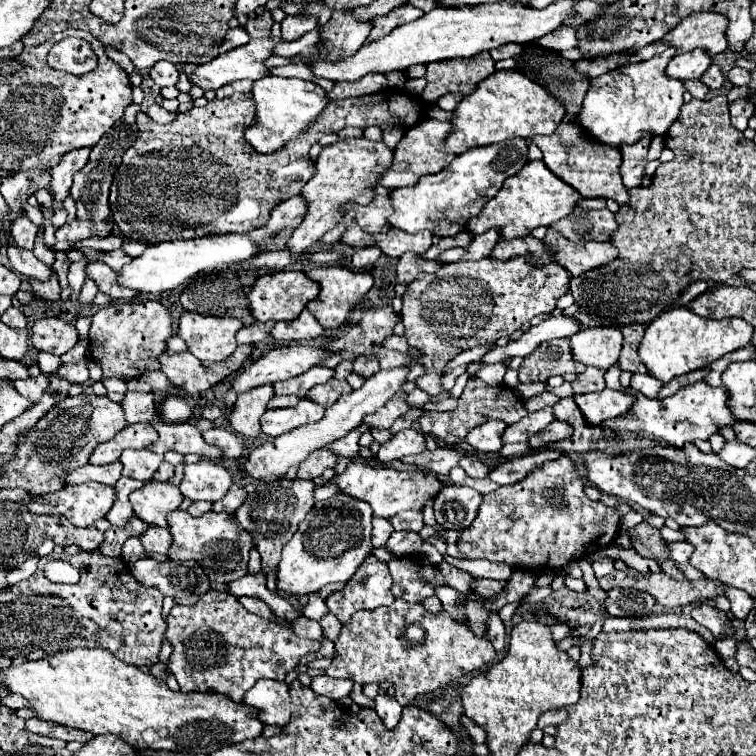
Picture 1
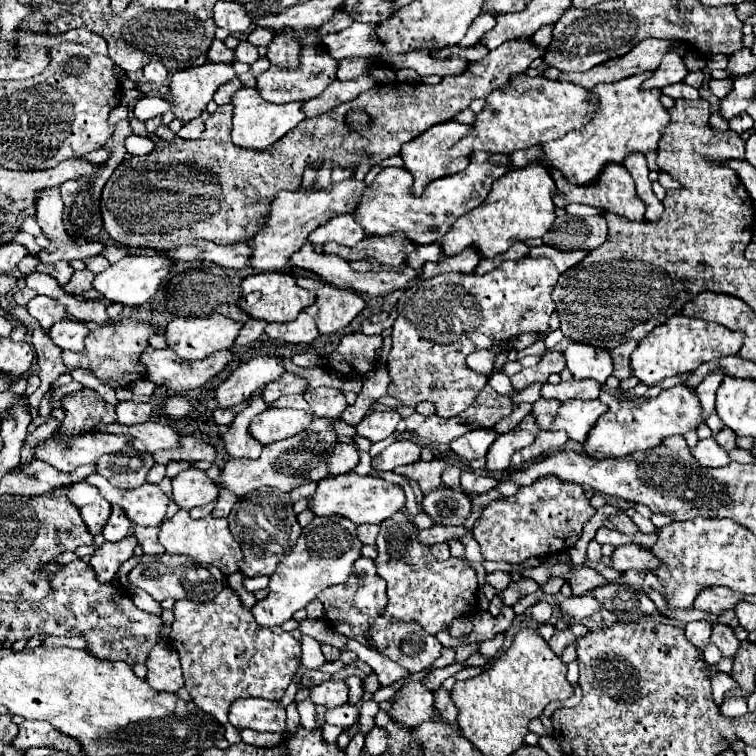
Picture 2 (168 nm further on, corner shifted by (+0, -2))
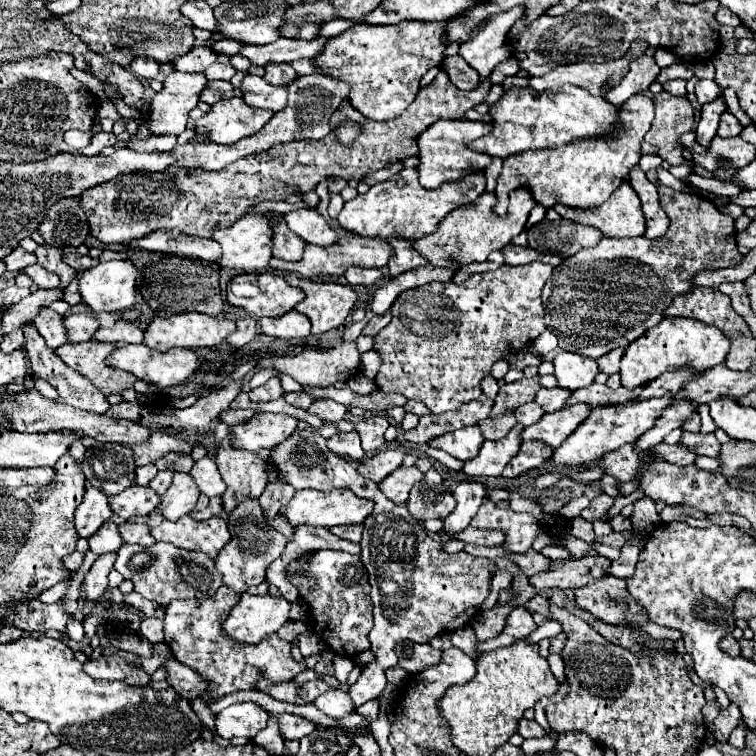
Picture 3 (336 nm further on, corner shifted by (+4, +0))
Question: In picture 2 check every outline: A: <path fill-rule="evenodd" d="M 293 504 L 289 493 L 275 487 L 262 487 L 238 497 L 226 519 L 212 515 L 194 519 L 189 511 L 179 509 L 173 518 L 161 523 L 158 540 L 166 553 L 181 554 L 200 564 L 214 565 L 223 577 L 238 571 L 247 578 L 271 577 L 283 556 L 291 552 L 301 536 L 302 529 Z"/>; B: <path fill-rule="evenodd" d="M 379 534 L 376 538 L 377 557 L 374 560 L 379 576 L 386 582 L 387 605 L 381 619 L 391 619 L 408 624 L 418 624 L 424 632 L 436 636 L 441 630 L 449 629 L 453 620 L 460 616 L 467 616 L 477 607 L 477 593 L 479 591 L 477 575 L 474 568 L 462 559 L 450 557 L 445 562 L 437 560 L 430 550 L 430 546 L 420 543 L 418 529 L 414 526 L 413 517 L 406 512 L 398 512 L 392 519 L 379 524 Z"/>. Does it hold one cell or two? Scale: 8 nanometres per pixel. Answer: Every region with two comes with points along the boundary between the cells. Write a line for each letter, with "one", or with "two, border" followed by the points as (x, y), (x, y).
A: two, border (226, 519), (229, 531), (241, 549), (242, 557), (237, 563), (238, 570)
B: one

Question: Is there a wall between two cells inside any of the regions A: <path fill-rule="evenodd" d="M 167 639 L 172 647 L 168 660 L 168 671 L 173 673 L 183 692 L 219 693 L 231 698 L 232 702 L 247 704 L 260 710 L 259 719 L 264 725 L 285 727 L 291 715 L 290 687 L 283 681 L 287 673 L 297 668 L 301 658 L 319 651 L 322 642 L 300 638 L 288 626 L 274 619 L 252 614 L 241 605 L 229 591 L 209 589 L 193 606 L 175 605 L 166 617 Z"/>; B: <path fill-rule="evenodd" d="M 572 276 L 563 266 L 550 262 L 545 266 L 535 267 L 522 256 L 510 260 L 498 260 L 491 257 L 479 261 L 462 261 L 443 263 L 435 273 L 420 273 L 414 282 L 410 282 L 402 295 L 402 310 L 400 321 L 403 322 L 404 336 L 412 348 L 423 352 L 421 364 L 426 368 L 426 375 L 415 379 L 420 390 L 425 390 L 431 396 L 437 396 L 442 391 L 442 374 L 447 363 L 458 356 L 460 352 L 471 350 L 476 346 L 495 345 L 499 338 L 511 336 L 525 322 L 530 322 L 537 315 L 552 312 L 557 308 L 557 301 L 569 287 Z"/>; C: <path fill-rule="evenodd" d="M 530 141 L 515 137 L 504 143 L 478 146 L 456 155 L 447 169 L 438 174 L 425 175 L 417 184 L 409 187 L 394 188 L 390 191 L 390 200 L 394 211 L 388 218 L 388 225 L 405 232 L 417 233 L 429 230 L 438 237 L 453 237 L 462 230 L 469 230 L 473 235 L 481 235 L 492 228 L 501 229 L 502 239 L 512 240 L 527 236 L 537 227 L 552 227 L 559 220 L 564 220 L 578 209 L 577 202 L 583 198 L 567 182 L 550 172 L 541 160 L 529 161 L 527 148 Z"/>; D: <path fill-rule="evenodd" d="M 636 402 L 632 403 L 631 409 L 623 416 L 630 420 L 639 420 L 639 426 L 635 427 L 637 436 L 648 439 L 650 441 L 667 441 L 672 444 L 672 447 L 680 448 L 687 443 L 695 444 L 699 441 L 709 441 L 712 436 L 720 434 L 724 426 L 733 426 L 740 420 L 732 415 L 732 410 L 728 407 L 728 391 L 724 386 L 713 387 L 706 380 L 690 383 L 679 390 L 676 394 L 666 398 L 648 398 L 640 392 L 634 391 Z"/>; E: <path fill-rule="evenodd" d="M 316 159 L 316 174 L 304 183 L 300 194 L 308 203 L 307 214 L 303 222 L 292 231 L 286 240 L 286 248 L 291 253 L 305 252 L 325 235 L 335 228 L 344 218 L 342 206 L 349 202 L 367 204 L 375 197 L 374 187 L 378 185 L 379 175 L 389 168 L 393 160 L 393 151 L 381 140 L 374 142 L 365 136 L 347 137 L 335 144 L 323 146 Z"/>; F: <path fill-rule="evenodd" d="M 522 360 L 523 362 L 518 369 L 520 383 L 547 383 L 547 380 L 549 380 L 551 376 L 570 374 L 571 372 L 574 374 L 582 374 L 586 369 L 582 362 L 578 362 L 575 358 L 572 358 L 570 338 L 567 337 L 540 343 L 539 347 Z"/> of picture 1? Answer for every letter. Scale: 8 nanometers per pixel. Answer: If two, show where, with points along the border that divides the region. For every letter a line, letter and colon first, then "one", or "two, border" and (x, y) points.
A: two, border (282, 681), (270, 678), (259, 679), (244, 694), (242, 701)
B: one
C: two, border (527, 160), (503, 182), (499, 189), (479, 209), (478, 213), (466, 224), (466, 228)
D: one
E: one
F: one

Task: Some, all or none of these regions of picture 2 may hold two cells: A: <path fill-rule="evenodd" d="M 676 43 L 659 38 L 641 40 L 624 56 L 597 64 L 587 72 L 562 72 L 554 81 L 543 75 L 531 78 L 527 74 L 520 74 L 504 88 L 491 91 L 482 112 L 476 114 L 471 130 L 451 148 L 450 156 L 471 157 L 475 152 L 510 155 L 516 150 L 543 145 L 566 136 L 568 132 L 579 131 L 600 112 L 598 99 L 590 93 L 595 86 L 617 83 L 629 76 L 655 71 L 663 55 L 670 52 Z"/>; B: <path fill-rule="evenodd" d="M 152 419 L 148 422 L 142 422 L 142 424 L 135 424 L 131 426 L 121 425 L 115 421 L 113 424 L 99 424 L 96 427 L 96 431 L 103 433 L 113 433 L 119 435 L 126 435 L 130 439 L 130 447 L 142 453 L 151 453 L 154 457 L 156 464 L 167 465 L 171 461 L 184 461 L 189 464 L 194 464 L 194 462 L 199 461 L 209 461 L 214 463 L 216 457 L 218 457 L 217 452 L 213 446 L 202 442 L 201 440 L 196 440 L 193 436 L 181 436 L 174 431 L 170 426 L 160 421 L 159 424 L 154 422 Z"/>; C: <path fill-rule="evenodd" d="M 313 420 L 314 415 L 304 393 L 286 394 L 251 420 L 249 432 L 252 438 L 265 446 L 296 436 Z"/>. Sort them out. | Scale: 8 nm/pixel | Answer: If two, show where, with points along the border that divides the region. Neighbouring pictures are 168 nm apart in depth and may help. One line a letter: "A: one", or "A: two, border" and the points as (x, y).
A: two, border (556, 80), (568, 81), (590, 90)
B: two, border (180, 437), (177, 447), (163, 448), (151, 453)
C: two, border (269, 406), (293, 407), (309, 411)

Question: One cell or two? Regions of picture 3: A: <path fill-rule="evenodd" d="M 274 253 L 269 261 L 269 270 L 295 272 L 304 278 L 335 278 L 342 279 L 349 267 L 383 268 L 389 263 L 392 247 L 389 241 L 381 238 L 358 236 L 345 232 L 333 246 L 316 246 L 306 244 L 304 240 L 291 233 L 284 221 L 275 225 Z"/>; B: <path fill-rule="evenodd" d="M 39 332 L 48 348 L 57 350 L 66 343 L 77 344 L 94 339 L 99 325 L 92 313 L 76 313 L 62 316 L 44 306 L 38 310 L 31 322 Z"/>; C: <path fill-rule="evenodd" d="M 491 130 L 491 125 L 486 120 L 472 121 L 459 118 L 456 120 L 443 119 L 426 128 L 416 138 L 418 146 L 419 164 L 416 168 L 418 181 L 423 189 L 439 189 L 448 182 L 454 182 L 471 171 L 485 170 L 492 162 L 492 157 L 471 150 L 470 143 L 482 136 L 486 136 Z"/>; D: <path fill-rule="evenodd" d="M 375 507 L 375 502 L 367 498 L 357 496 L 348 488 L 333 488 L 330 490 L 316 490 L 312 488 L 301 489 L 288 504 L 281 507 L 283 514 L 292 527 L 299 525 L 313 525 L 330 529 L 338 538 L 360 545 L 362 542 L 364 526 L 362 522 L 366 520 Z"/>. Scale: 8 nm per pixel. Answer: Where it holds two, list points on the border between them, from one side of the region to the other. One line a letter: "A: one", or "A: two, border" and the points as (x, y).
A: two, border (306, 244), (299, 261), (289, 262), (273, 257)
B: two, border (65, 316), (61, 322), (68, 342)
C: one
D: two, border (361, 523), (337, 524), (329, 528)

